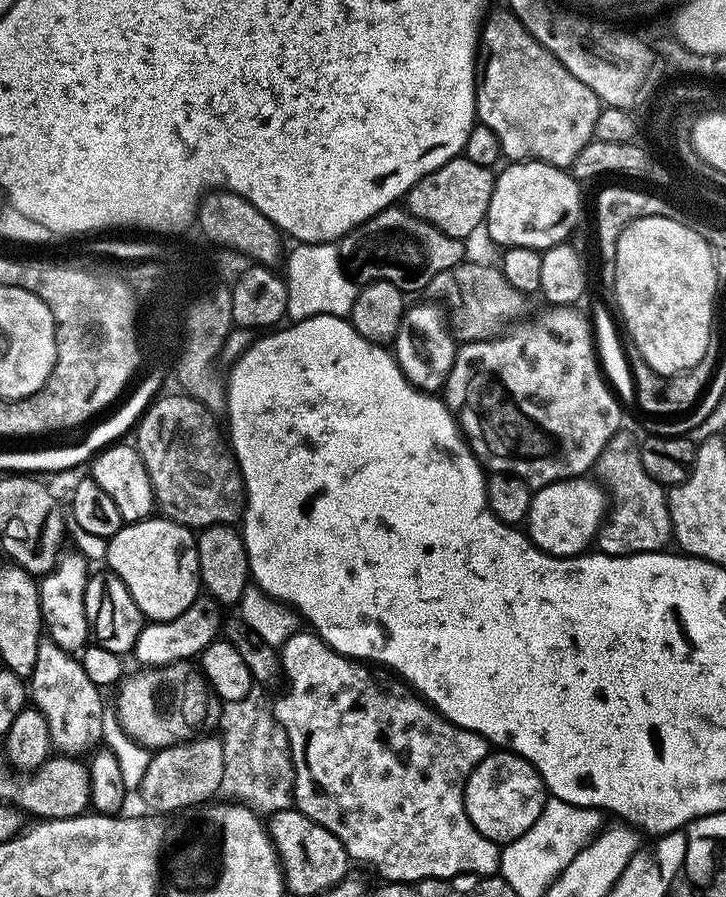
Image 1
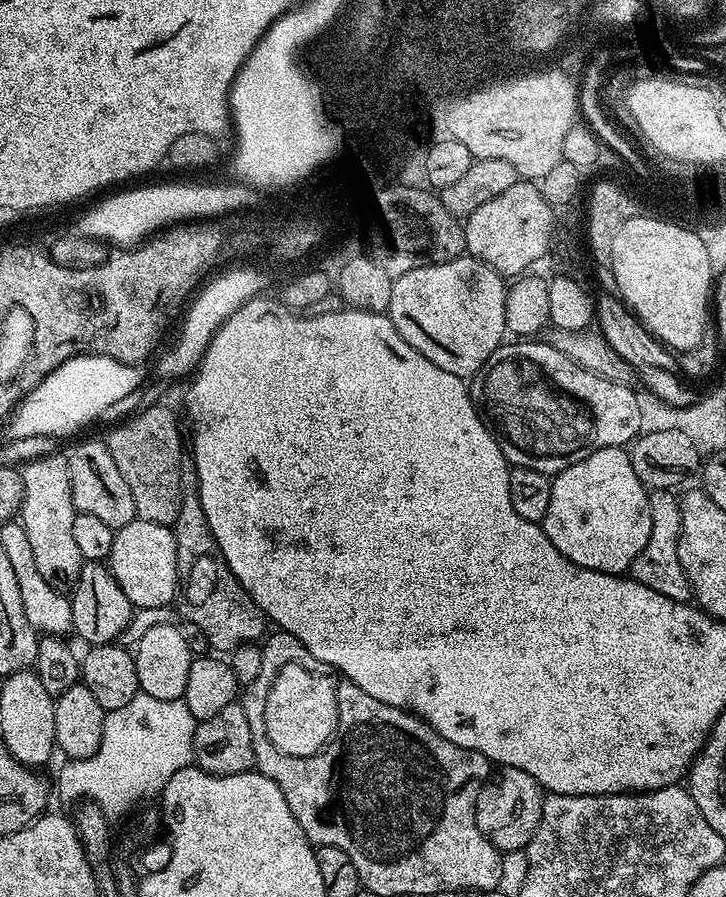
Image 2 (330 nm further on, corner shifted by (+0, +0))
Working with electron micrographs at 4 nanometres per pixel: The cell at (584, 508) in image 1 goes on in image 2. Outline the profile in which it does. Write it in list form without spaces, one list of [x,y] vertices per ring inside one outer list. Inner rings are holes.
[[[623,447],[603,448],[594,454],[590,454],[582,462],[571,464],[566,470],[555,473],[552,480],[552,493],[550,494],[550,510],[546,510],[546,518],[542,522],[542,527],[545,534],[550,538],[550,542],[554,542],[556,549],[566,558],[570,558],[570,562],[574,562],[586,570],[598,570],[611,576],[624,576],[631,569],[634,558],[638,558],[638,554],[642,554],[642,546],[646,546],[646,542],[650,542],[649,495],[649,489],[644,487],[644,483],[638,478],[638,474],[634,474],[631,455]]]

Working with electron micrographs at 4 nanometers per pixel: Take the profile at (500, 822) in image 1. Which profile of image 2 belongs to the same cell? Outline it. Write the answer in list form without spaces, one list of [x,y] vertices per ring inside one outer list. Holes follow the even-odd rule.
[[[501,767],[478,794],[476,821],[484,837],[501,853],[519,852],[527,849],[538,830],[544,798],[540,784],[530,774],[521,768]]]

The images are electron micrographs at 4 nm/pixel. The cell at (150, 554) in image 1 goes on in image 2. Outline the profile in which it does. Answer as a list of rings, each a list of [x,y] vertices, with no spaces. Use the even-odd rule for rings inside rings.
[[[139,518],[115,529],[110,557],[112,576],[122,586],[126,598],[136,608],[162,608],[178,596],[180,575],[176,569],[176,533],[167,524],[155,524]]]

